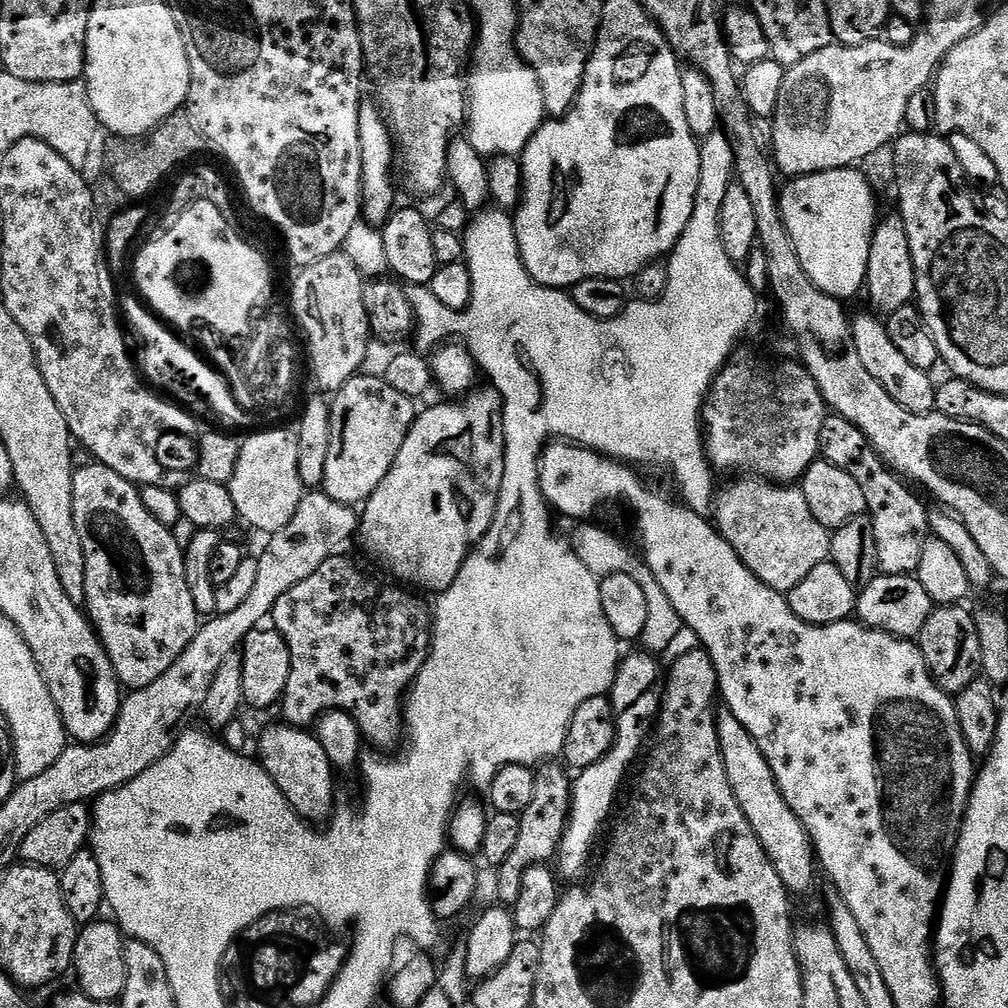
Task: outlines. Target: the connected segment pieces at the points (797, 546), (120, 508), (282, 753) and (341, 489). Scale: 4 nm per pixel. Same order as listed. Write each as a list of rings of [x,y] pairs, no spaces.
[[[744,474],[733,484],[728,484],[719,489],[714,501],[714,527],[734,550],[747,568],[759,580],[766,582],[774,590],[790,593],[810,570],[817,566],[829,563],[832,554],[832,532],[810,514],[810,506],[806,503],[806,494],[800,486],[777,486],[755,474]]]
[[[88,462],[85,468],[77,467],[72,477],[74,526],[78,526],[78,538],[82,538],[82,550],[86,554],[86,598],[83,607],[121,685],[128,690],[145,688],[150,686],[150,682],[158,682],[158,678],[162,678],[162,674],[178,662],[182,650],[190,646],[202,623],[186,582],[184,548],[174,538],[171,527],[146,510],[140,497],[141,489],[122,478],[122,474],[114,474],[114,470],[105,464]]]
[[[277,722],[260,736],[260,756],[258,763],[270,774],[274,786],[290,802],[290,806],[309,822],[324,822],[331,817],[337,807],[336,777],[322,742],[311,731],[294,728],[291,724]]]
[[[358,374],[346,382],[331,397],[330,407],[332,417],[330,418],[330,430],[332,441],[330,442],[330,455],[326,457],[326,478],[322,485],[322,491],[334,502],[342,502],[353,506],[363,505],[378,490],[382,478],[390,474],[390,466],[394,466],[394,458],[398,458],[398,450],[402,450],[402,442],[406,442],[412,423],[418,415],[417,401],[406,394],[398,394],[394,386],[385,382],[383,375],[364,376]]]

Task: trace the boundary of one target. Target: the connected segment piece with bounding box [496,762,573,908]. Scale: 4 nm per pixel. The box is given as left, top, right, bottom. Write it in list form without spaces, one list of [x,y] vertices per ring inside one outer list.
[[[544,762],[539,765],[534,778],[534,798],[520,817],[518,841],[503,862],[497,867],[496,894],[503,907],[512,908],[518,900],[522,888],[522,876],[526,869],[536,864],[549,863],[560,847],[561,836],[568,825],[568,815],[572,809],[573,777],[559,763]]]

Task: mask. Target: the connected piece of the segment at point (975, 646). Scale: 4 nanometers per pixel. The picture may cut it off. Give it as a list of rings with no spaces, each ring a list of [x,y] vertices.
[[[964,606],[933,607],[918,637],[920,653],[924,655],[932,681],[949,694],[961,692],[981,675],[982,646],[978,643],[976,618],[966,609]]]

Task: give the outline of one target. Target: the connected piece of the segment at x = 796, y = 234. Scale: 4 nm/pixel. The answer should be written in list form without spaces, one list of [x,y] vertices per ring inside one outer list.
[[[859,167],[835,168],[834,170],[826,170],[825,172],[815,172],[809,176],[797,176],[787,181],[788,185],[779,189],[780,194],[780,210],[786,230],[790,234],[790,238],[794,244],[794,250],[798,252],[798,262],[802,262],[802,270],[806,270],[806,274],[810,274],[810,282],[814,282],[814,286],[818,286],[818,290],[822,290],[826,294],[833,296],[835,300],[848,302],[851,296],[861,295],[862,289],[866,284],[866,270],[870,262],[870,242],[872,235],[876,232],[878,223],[878,215],[876,216],[876,196],[872,193],[872,184],[866,177],[860,173]]]

